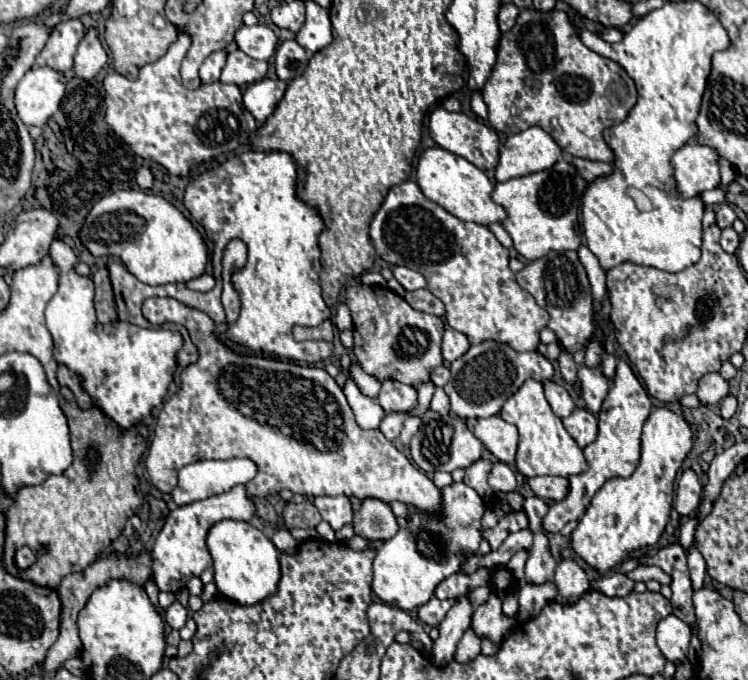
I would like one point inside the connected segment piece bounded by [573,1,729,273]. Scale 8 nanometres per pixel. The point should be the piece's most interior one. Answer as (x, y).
(668, 53)

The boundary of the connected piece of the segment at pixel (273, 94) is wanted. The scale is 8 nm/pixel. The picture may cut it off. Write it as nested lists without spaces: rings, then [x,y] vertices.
[[[261,79],[247,87],[243,93],[243,107],[259,121],[265,123],[267,117],[275,111],[279,101],[283,99],[287,83],[281,79]]]

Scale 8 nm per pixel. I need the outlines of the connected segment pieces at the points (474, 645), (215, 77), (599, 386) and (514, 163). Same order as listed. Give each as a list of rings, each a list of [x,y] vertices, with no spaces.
[[[471,629],[465,631],[465,635],[461,637],[461,641],[457,643],[455,661],[457,661],[457,663],[469,663],[469,661],[473,661],[479,653],[481,653],[481,641],[473,635]]]
[[[221,49],[221,51],[211,53],[211,55],[203,61],[203,65],[201,65],[201,69],[199,69],[201,81],[203,81],[203,83],[219,81],[219,75],[221,75],[221,69],[225,67],[225,61],[227,61],[227,51]]]
[[[581,365],[577,371],[577,377],[583,385],[583,401],[587,403],[587,409],[597,413],[601,409],[601,403],[609,391],[609,381],[601,373],[601,367],[585,367]]]
[[[529,127],[507,137],[495,169],[495,179],[503,183],[513,177],[545,171],[553,167],[559,157],[561,147],[553,137],[541,127]]]

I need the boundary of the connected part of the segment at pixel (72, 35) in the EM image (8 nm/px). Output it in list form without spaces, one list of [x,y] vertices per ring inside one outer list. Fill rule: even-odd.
[[[79,19],[61,21],[53,29],[53,35],[49,37],[41,55],[37,57],[37,65],[49,65],[57,71],[71,69],[77,43],[81,41],[83,33],[85,33],[85,27]]]

